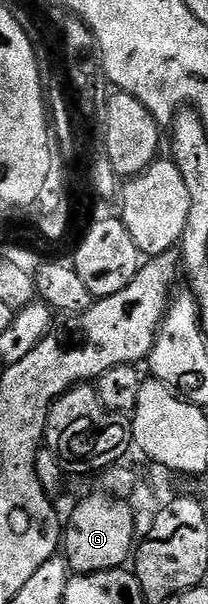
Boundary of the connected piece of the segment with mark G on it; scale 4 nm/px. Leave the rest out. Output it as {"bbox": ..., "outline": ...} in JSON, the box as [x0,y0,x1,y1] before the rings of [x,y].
{"bbox":[64,494,135,574],"outline":[[[94,494],[91,498],[84,499],[71,512],[70,519],[68,517],[65,519],[64,557],[67,566],[74,574],[95,574],[101,570],[117,570],[125,567],[135,549],[133,528],[135,511],[126,503],[129,501],[106,494]]]}

